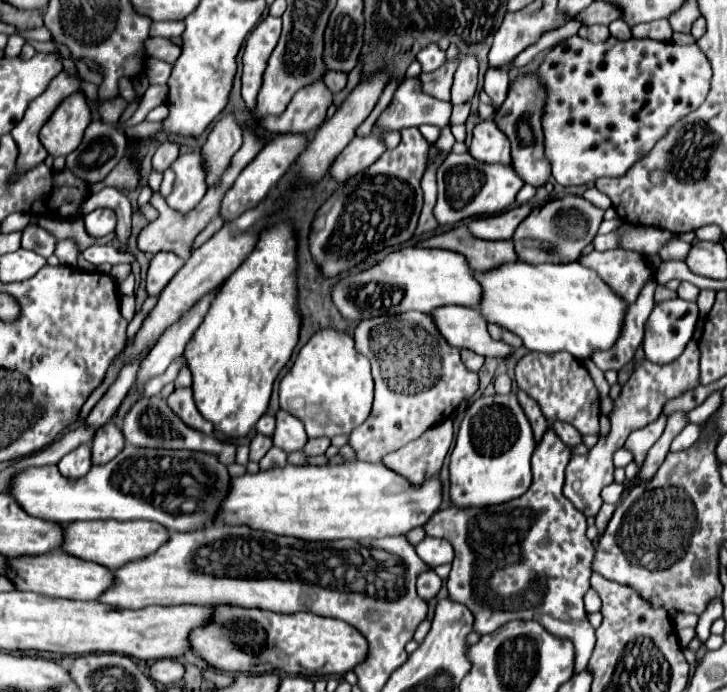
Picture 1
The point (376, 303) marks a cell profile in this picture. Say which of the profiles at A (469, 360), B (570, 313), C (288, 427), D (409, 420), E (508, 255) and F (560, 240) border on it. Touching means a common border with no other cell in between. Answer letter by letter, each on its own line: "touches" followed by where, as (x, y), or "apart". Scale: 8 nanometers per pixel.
A: apart
B: touches (479, 286)
C: apart
D: touches (394, 314)
E: touches (449, 250)
F: apart

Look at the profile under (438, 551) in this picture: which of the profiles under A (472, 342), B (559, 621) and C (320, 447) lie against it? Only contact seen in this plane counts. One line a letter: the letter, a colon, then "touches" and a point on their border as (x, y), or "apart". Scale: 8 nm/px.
A: apart
B: touches (445, 540)
C: apart

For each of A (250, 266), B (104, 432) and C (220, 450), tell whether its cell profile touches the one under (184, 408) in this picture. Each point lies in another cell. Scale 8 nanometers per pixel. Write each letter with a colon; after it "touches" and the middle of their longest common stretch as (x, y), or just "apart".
A: touches (199, 411)
B: apart
C: touches (184, 422)

